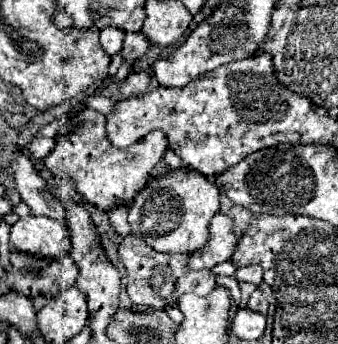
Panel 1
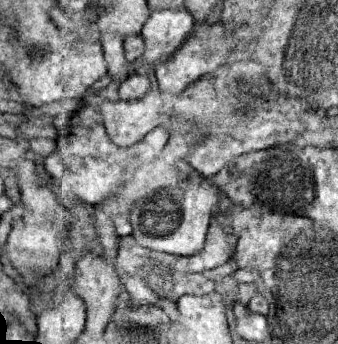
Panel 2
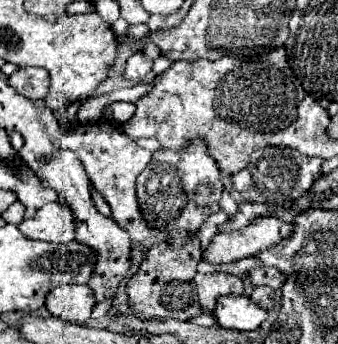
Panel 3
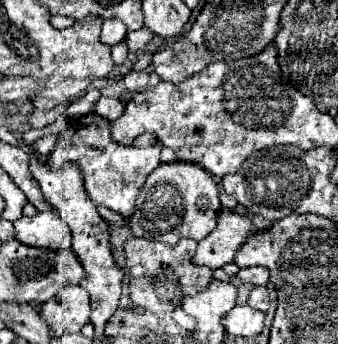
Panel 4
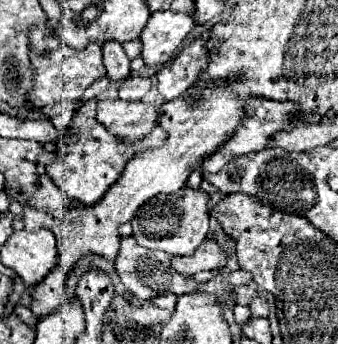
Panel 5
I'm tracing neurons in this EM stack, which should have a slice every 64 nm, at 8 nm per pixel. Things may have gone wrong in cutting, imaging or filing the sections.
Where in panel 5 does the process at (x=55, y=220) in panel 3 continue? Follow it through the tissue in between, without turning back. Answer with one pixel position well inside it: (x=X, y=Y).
(x=30, y=255)

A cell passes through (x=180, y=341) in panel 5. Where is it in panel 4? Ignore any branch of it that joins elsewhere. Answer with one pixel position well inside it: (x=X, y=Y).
(x=208, y=309)

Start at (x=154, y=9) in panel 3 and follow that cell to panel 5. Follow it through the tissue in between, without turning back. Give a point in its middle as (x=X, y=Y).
(x=165, y=31)

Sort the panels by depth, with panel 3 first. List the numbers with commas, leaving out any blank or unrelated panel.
3, 4, 1, 2, 5

